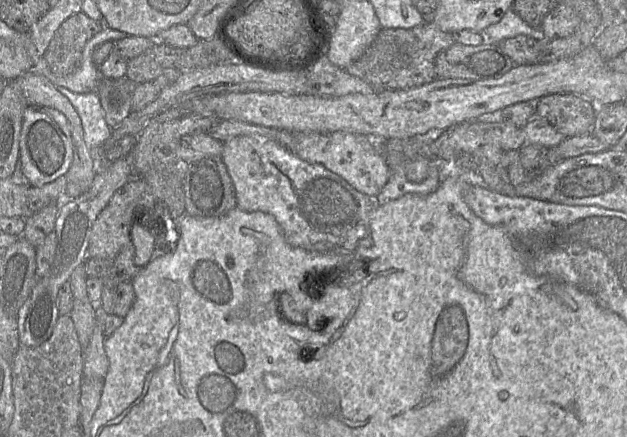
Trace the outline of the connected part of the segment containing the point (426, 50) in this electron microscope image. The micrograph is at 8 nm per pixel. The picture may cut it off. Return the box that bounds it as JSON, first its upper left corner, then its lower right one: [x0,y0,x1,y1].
[345,22,454,91]

